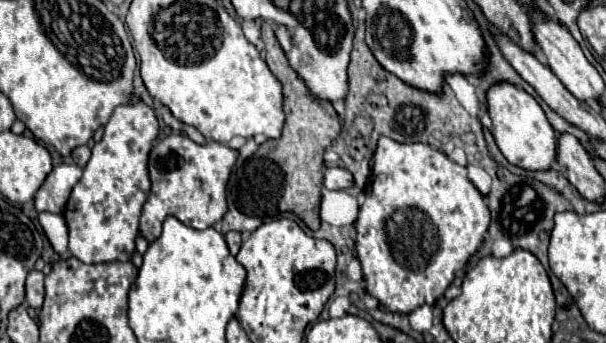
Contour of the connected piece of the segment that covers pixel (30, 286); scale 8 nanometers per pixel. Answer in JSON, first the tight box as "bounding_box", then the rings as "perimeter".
{"bounding_box":[25,270,45,308],"perimeter":[[[31,270],[25,282],[25,302],[31,308],[41,308],[43,298],[45,298],[45,286],[43,286],[43,272]]]}

